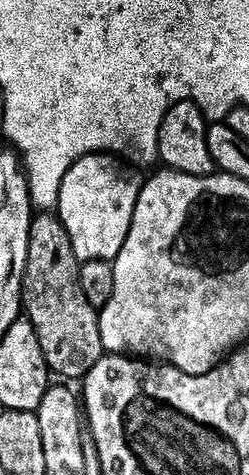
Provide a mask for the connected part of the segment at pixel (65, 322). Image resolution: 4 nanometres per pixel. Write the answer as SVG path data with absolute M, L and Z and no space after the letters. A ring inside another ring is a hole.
M37 213L33 216L29 226L27 261L21 282L21 301L24 318L31 321L35 337L39 337L39 349L43 349L43 357L50 372L65 381L84 380L91 365L101 359L105 346L99 337L98 308L93 307L83 294L83 288L79 285L79 260L75 257L75 249L71 249L71 237L67 237L67 229L56 214Z

